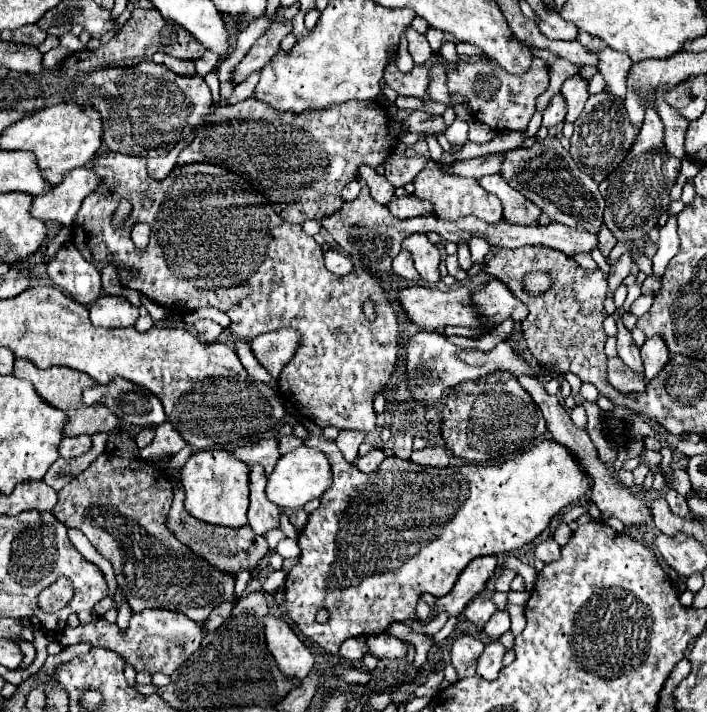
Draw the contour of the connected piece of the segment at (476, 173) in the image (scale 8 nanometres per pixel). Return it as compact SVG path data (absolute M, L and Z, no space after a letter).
M496 152L496 154L486 154L480 158L472 160L462 160L450 164L450 170L458 176L472 176L472 178L482 178L488 174L498 174L498 166L502 166L502 158L506 158L506 152Z

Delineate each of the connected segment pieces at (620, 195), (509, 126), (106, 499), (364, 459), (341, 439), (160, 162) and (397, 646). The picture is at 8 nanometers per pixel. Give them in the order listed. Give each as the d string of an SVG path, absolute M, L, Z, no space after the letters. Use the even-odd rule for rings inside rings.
M646 110L646 118L642 130L626 156L626 160L618 166L618 172L612 172L606 180L600 182L600 194L606 200L604 222L612 230L618 242L640 240L648 234L664 214L670 202L670 188L674 186L680 174L682 160L670 160L664 150L664 128L654 110Z
M458 56L456 68L444 64L448 92L464 96L472 116L492 130L526 130L536 110L536 98L548 88L548 66L536 58L536 64L524 76L512 76L488 56Z
M100 454L82 474L78 474L58 492L58 504L52 512L62 524L84 532L90 544L112 564L116 582L128 598L132 612L140 612L144 608L166 608L182 612L190 620L202 624L216 606L234 600L234 578L214 570L208 562L198 558L188 546L170 534L170 530L164 526L164 518L172 504L172 482L166 470L148 470L148 466L150 464L140 458Z
M376 448L376 450L368 452L366 456L360 456L354 464L356 464L358 470L362 470L362 472L372 472L372 470L376 470L376 468L380 466L380 462L382 462L384 458L386 458L384 452L382 452L380 448Z
M342 430L340 436L336 438L336 446L340 448L342 456L348 460L348 462L354 462L358 458L358 446L364 442L366 434L358 432L358 430Z
M188 136L188 138L180 144L180 148L178 148L178 150L176 150L176 148L172 148L166 156L156 156L156 158L150 158L150 160L148 160L148 164L146 164L148 174L150 174L152 178L158 178L158 180L166 178L166 174L170 174L170 170L176 166L176 158L178 158L180 150L182 150L182 148L184 148L190 140L192 140L192 136Z
M386 632L366 636L366 648L376 658L402 658L406 654L406 644Z

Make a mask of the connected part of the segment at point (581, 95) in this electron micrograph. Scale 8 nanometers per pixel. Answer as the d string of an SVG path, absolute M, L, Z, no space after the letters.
M578 74L570 76L564 84L562 84L562 94L566 98L566 104L568 104L568 114L566 114L566 122L574 122L586 100L588 100L588 90L586 90L586 80L582 80Z

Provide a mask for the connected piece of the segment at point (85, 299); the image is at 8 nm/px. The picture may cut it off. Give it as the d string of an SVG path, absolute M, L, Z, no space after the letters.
M64 244L48 264L48 276L74 300L88 306L100 296L100 272L82 258L74 244Z

